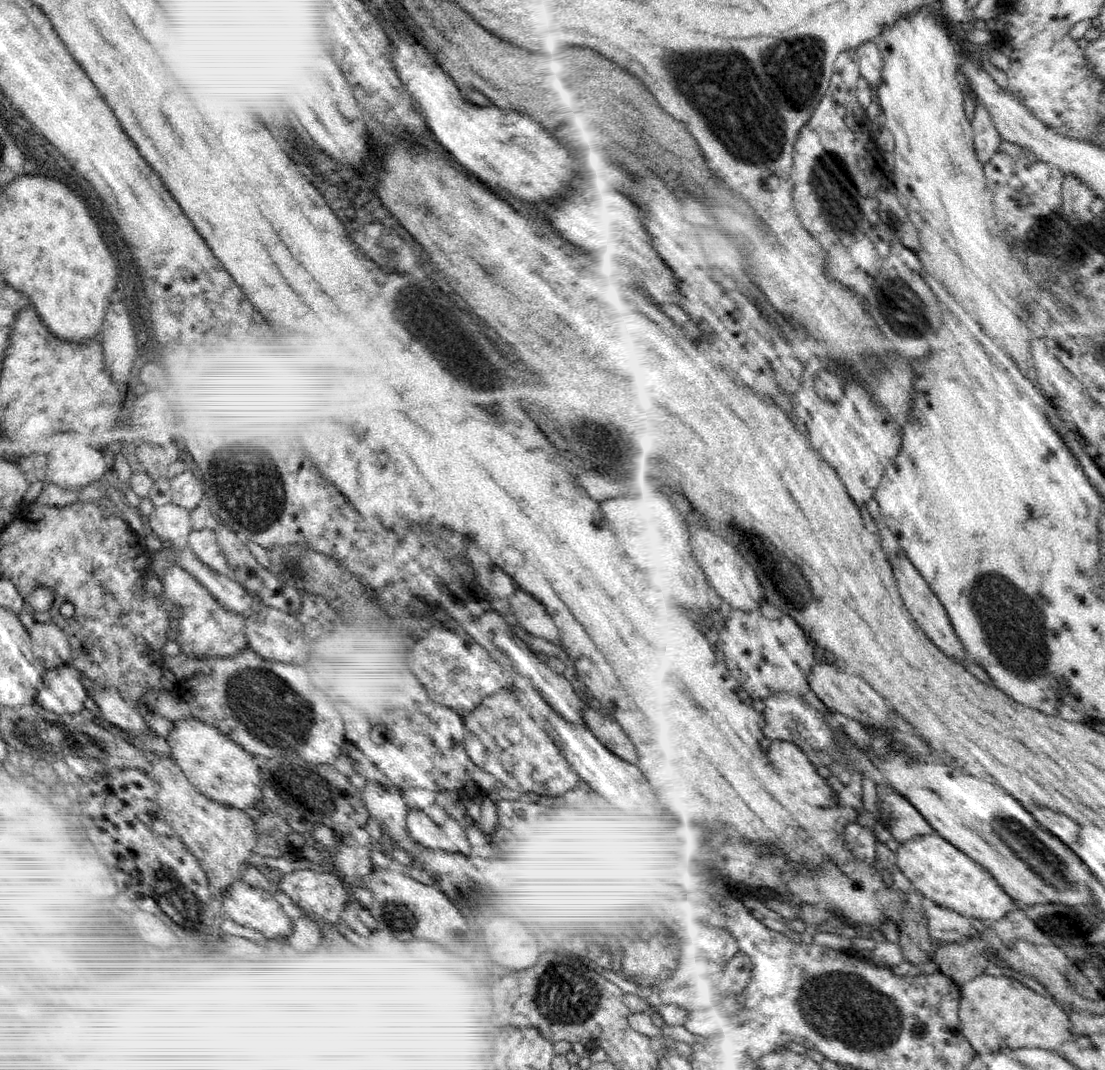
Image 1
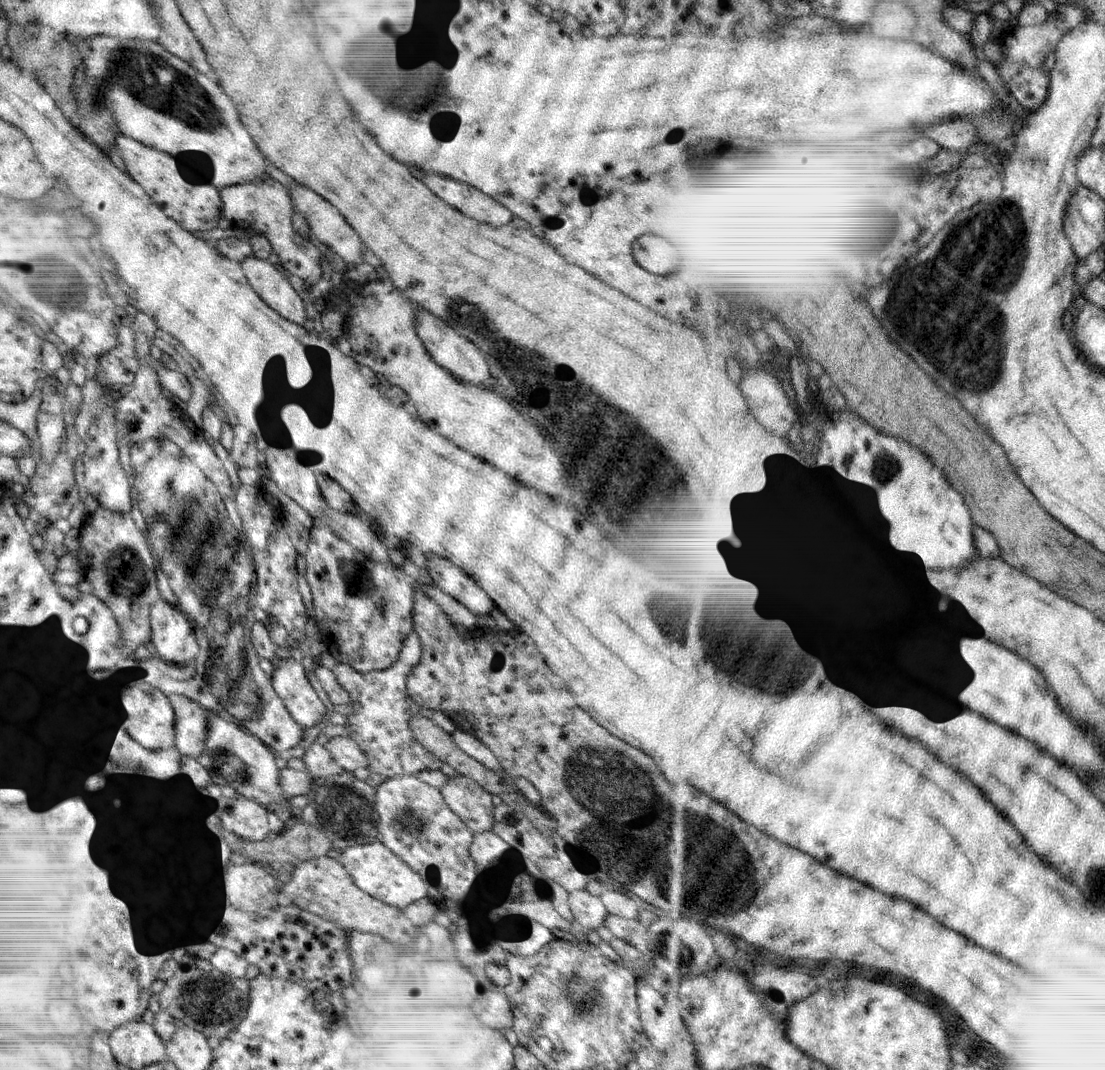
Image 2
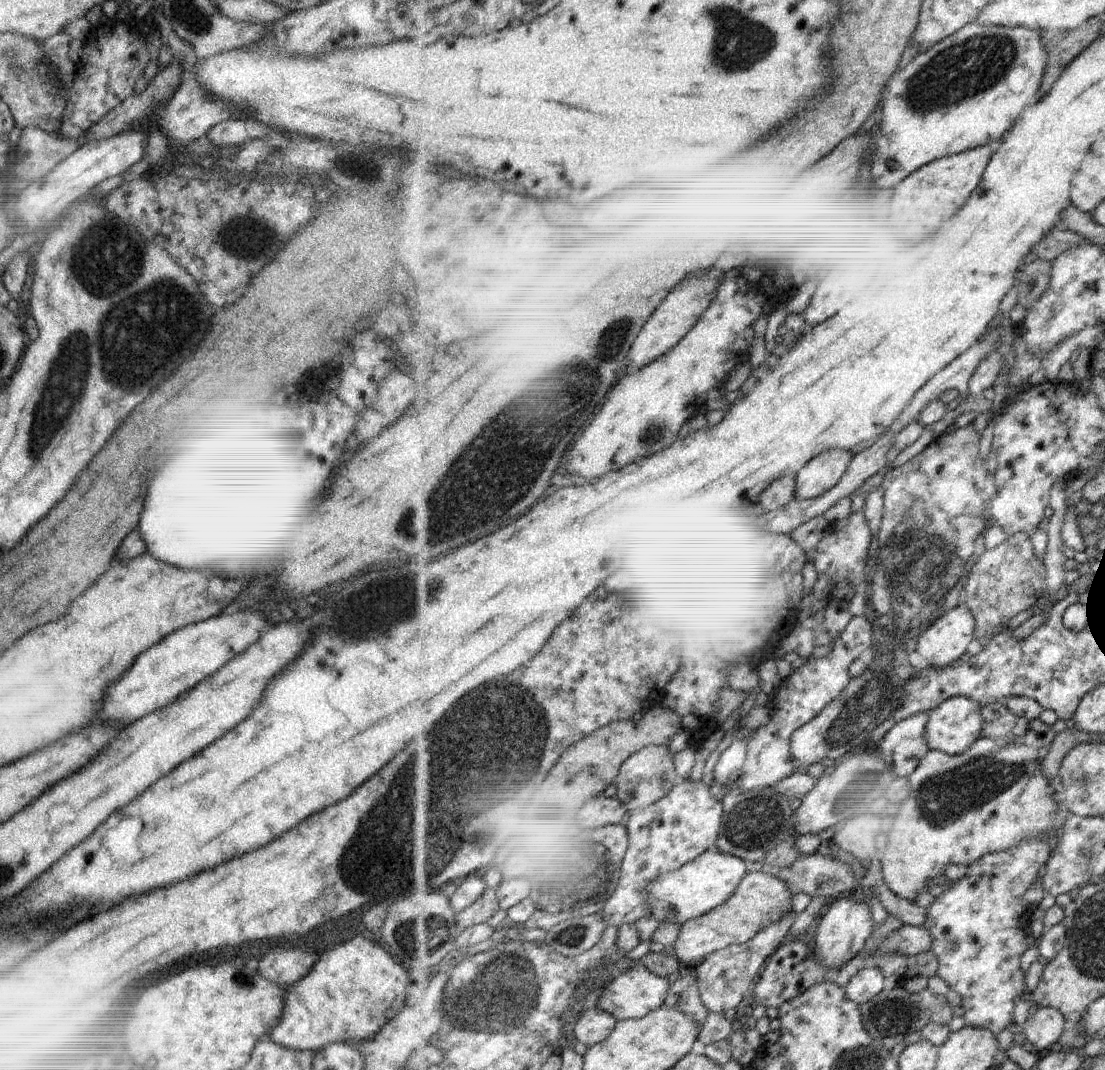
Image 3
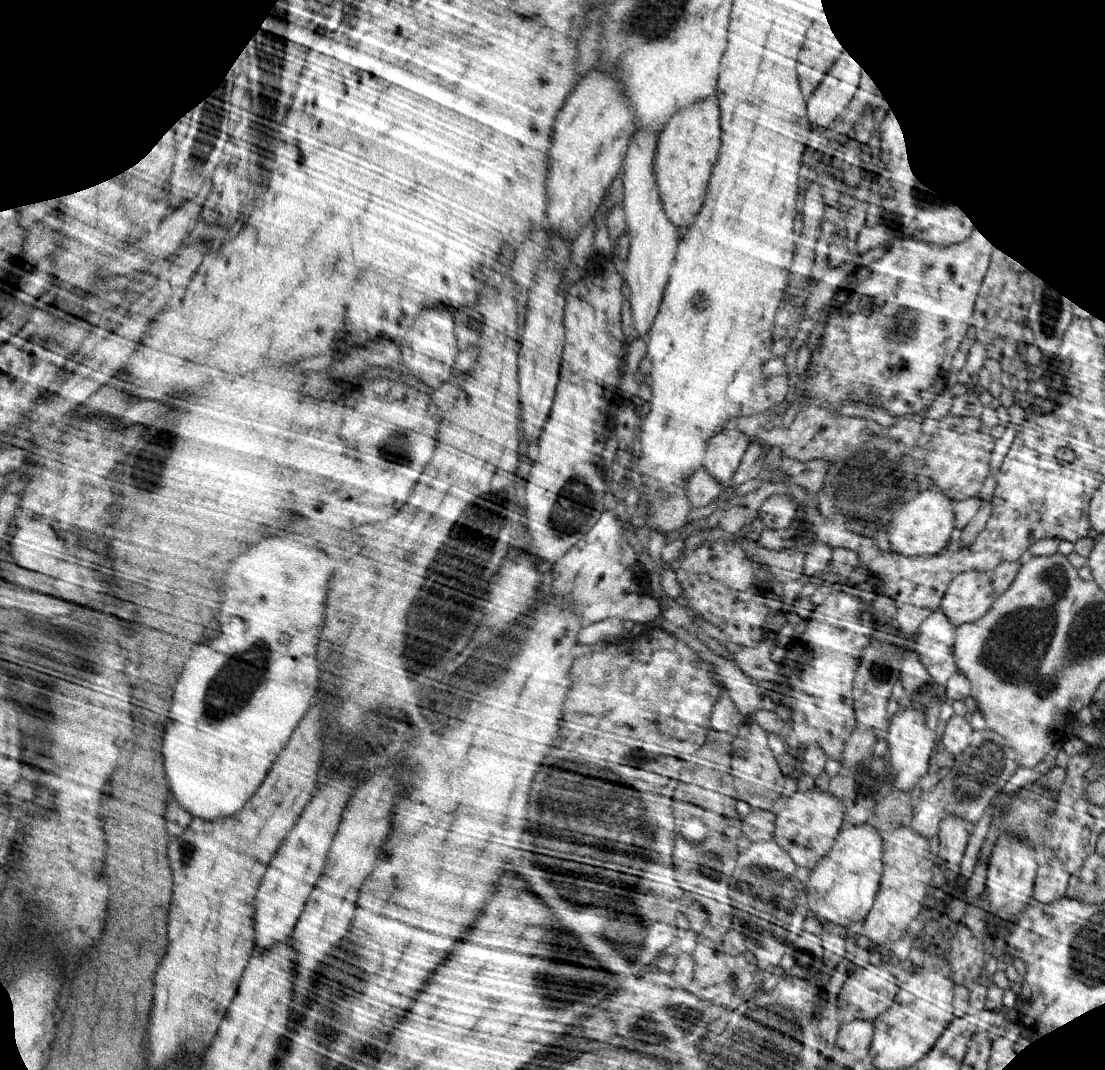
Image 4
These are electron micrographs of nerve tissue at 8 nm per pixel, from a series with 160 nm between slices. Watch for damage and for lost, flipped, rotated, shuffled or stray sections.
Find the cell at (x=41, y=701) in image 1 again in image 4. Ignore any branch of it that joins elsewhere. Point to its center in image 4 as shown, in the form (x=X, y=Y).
(x=866, y=995)

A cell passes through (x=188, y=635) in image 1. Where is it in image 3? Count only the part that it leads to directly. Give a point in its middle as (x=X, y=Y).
(x=577, y=877)

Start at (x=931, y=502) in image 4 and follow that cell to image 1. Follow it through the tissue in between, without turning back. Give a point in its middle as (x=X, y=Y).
(x=514, y=948)

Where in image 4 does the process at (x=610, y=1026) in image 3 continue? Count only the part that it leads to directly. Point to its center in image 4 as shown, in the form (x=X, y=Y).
(x=854, y=1041)

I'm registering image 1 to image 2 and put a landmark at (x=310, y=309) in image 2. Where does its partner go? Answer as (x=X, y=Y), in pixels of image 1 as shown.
(x=795, y=747)

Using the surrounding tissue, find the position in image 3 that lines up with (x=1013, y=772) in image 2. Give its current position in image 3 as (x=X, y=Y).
(x=92, y=784)

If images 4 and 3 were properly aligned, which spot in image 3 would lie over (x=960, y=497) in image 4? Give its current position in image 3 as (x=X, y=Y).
(x=981, y=623)

